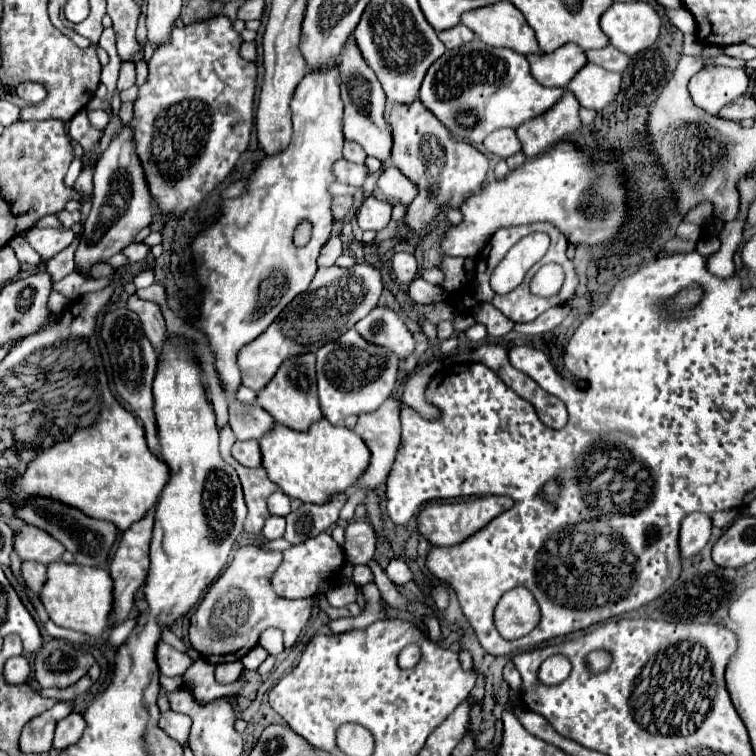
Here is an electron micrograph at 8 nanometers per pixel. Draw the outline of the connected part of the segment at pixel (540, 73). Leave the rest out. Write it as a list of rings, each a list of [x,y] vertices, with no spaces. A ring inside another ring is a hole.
[[[564,44],[550,54],[530,54],[526,56],[530,62],[532,76],[542,86],[558,86],[564,88],[570,78],[586,64],[586,54],[576,44]]]

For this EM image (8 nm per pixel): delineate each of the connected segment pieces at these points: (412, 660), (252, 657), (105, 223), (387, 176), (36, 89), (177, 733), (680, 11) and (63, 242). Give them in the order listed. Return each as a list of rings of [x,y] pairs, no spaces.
[[[416,644],[406,646],[398,656],[400,667],[411,667],[417,664],[421,657],[420,650]]]
[[[258,644],[258,646],[254,646],[254,648],[242,658],[242,664],[244,664],[246,670],[256,670],[256,668],[266,660],[266,656],[268,656],[268,652]]]
[[[124,126],[122,132],[110,142],[108,150],[100,156],[94,168],[94,206],[90,216],[86,218],[86,228],[74,254],[74,272],[84,278],[92,278],[90,268],[96,262],[106,262],[114,254],[122,252],[128,244],[132,244],[136,234],[152,222],[154,214],[156,208],[146,188],[132,132]]]
[[[386,166],[384,172],[378,178],[378,184],[372,192],[376,198],[390,202],[390,204],[410,204],[416,196],[416,186],[396,168],[396,166]]]
[[[26,82],[26,84],[20,84],[16,88],[16,94],[28,102],[28,104],[36,104],[36,102],[42,102],[44,96],[46,96],[46,90],[42,84],[34,84],[34,82]]]
[[[162,712],[160,714],[160,728],[180,744],[186,744],[188,732],[190,732],[190,716],[178,714],[178,712]]]
[[[666,8],[666,16],[668,16],[668,20],[670,20],[676,28],[680,28],[684,34],[696,34],[696,22],[688,10],[684,10],[684,8],[676,8],[676,10]]]
[[[40,228],[28,230],[24,240],[42,254],[42,258],[52,258],[72,242],[72,230],[54,230],[54,228]]]

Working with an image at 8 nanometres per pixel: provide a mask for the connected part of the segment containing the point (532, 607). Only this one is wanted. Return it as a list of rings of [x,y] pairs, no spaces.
[[[514,588],[506,592],[496,610],[494,610],[494,624],[498,632],[508,638],[516,640],[528,634],[540,620],[540,608],[526,588]]]

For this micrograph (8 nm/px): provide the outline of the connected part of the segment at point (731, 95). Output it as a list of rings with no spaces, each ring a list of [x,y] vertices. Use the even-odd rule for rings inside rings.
[[[706,66],[690,78],[690,96],[696,106],[708,114],[718,110],[748,90],[748,74],[744,68]]]

